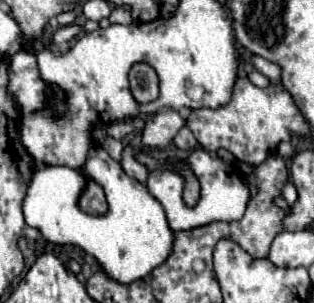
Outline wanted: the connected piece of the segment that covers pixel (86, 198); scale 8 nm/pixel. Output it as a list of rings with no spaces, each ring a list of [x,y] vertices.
[[[89,182],[89,186],[83,190],[81,200],[79,200],[79,206],[81,206],[83,212],[97,214],[97,216],[101,216],[101,214],[105,214],[109,210],[101,186],[97,186],[95,182]]]

